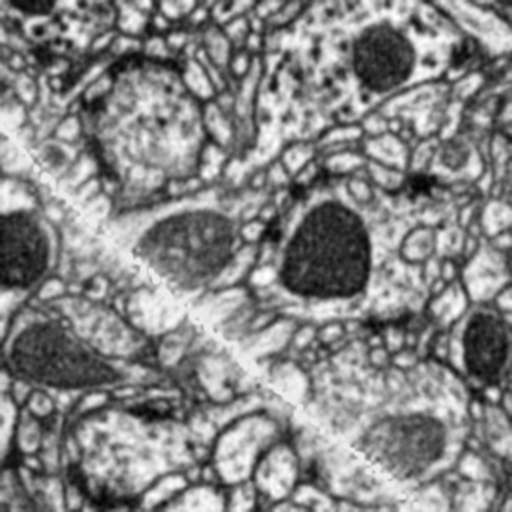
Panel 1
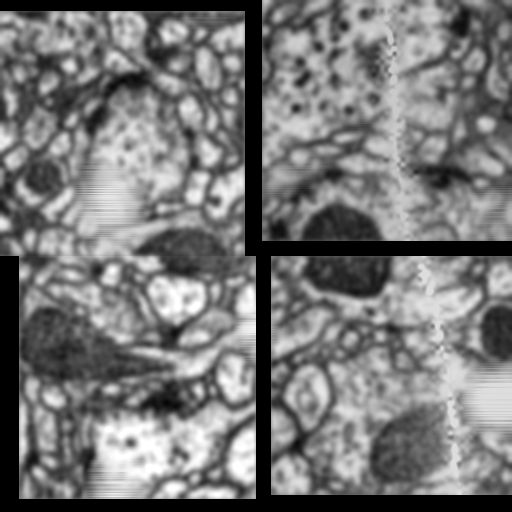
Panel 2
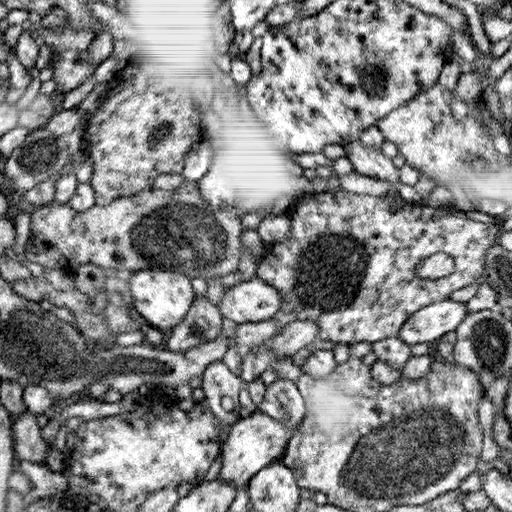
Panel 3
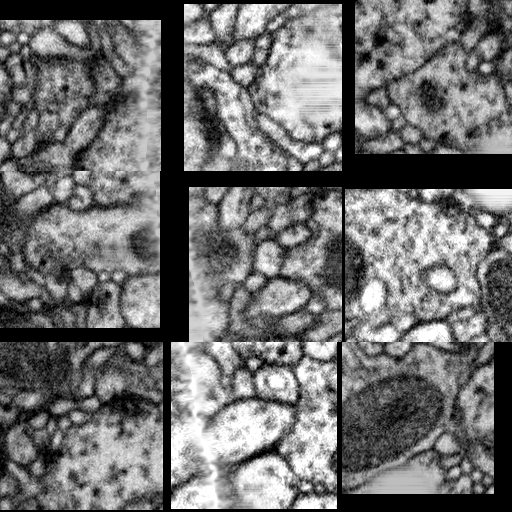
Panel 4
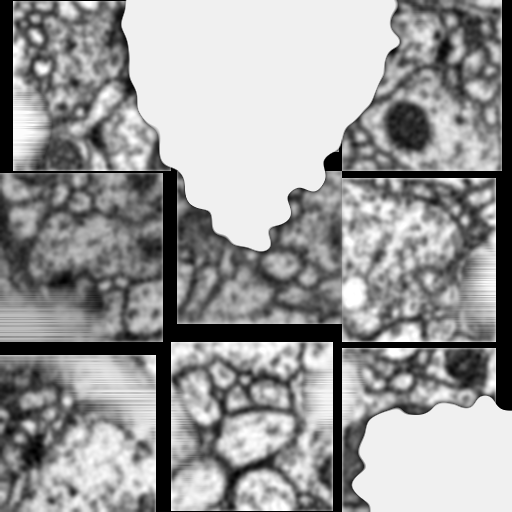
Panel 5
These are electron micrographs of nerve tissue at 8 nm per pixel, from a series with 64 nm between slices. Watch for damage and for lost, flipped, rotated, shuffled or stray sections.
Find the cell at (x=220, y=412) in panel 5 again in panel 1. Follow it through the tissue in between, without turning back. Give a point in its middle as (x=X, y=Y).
(x=216, y=378)

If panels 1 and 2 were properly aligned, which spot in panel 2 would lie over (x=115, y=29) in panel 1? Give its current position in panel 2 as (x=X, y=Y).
(x=115, y=48)

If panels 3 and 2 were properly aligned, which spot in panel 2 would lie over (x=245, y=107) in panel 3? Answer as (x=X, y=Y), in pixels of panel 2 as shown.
(x=234, y=133)

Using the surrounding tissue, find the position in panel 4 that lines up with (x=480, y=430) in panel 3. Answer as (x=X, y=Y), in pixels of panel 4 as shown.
(x=455, y=396)

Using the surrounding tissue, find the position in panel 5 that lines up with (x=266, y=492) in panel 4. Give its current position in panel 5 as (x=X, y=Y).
(x=263, y=503)

